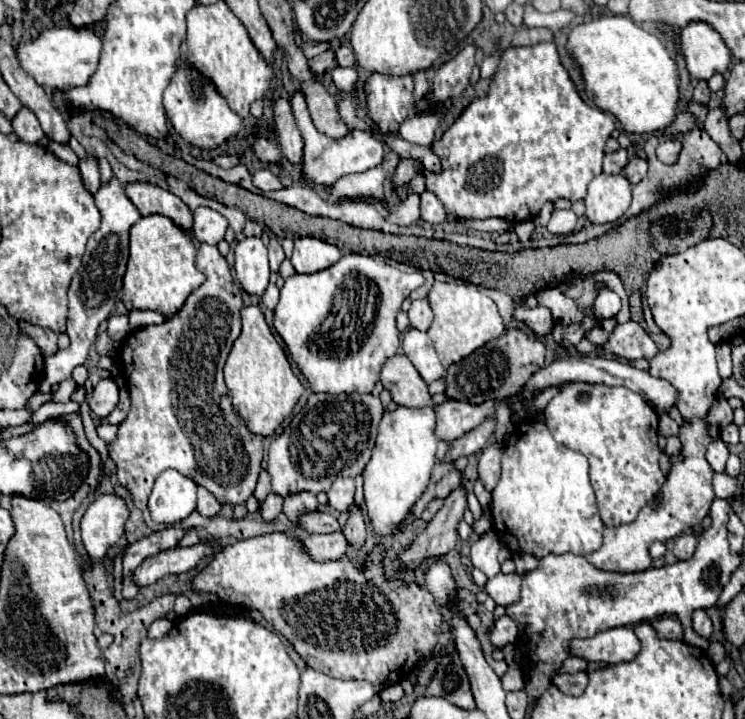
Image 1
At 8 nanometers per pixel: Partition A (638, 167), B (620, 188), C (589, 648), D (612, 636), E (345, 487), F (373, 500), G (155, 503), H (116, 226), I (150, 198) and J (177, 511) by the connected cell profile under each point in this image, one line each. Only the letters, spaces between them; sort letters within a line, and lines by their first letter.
A
B
C D
E
F
G J
H
I

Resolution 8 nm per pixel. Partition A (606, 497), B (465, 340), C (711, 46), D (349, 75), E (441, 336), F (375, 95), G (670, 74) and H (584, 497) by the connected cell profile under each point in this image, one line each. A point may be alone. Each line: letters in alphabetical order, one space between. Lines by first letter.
A
B E
C
D
F
G
H

